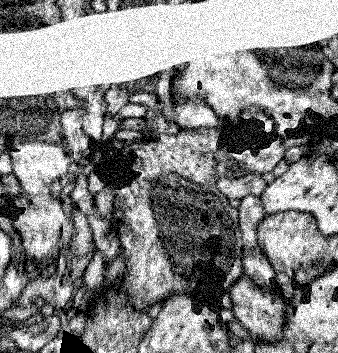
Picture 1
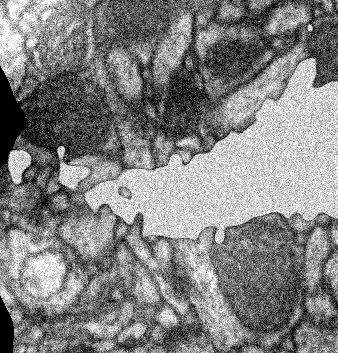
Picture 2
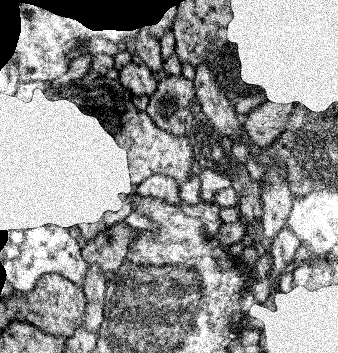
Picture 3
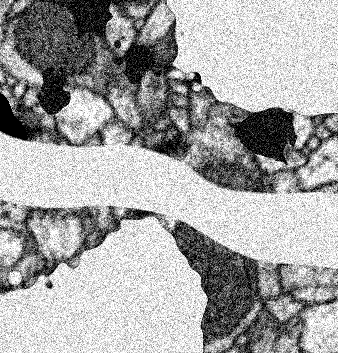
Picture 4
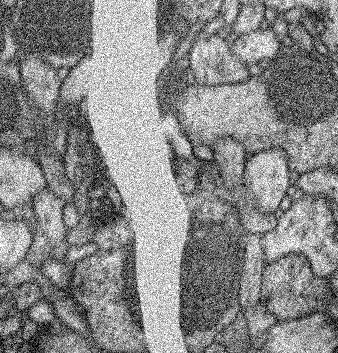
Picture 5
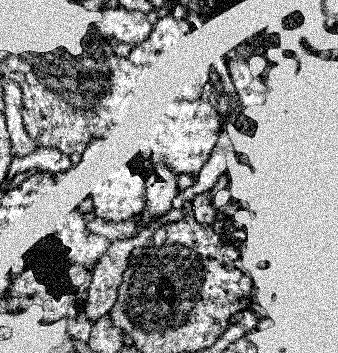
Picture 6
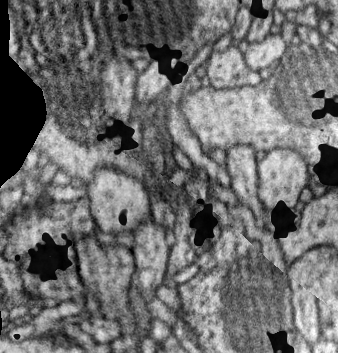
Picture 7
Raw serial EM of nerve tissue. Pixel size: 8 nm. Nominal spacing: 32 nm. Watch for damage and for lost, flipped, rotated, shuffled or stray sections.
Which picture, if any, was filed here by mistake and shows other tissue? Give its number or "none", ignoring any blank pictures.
none

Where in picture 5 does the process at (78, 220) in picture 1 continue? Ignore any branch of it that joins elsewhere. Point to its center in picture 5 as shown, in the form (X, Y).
(28, 294)

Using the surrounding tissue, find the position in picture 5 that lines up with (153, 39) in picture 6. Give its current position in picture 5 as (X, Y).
(228, 61)

